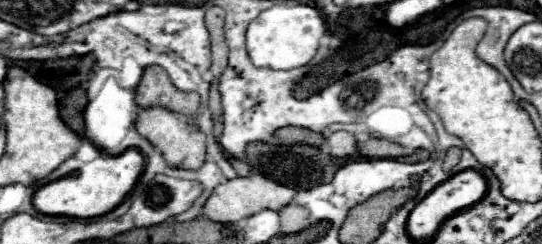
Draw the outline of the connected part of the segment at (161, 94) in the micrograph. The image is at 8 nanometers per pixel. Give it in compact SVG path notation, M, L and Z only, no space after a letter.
M148 66L136 88L136 104L142 108L160 106L190 118L200 106L200 96L178 90L162 66Z

